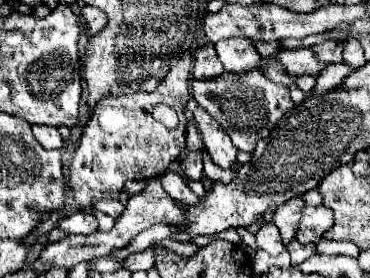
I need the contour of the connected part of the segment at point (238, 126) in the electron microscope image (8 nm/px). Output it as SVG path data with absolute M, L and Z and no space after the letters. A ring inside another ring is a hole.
M259 70L247 72L247 76L231 76L229 72L223 72L215 80L193 80L191 86L193 100L221 124L241 152L253 152L255 144L263 140L263 136L269 136L281 116L295 106L289 88L267 80Z

